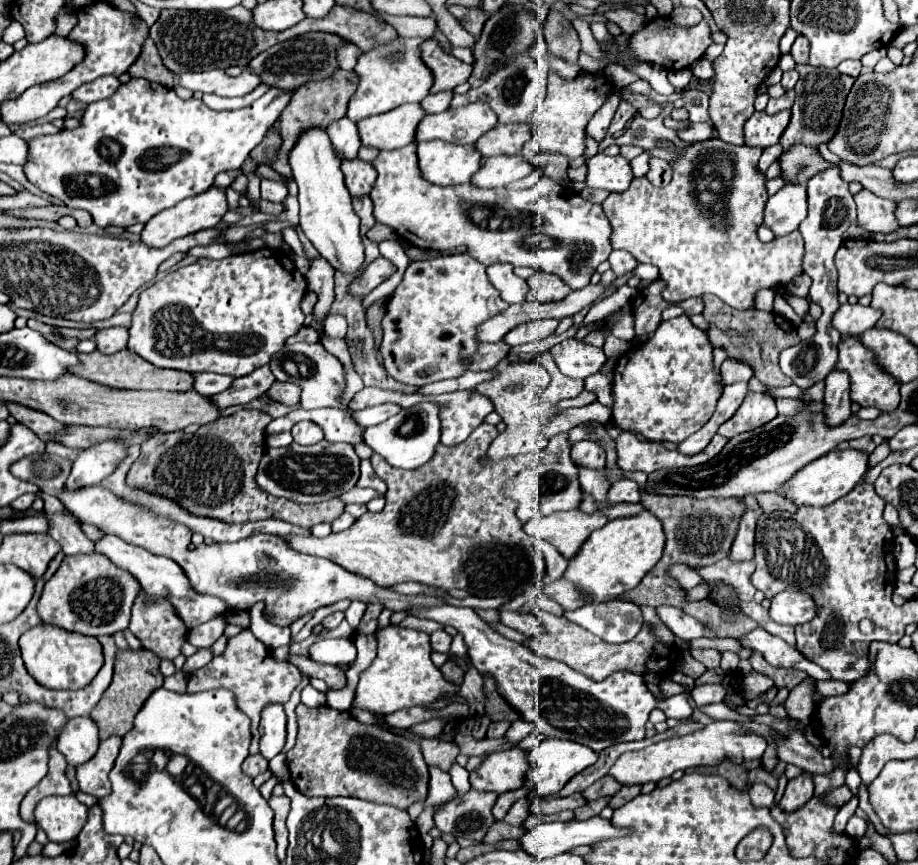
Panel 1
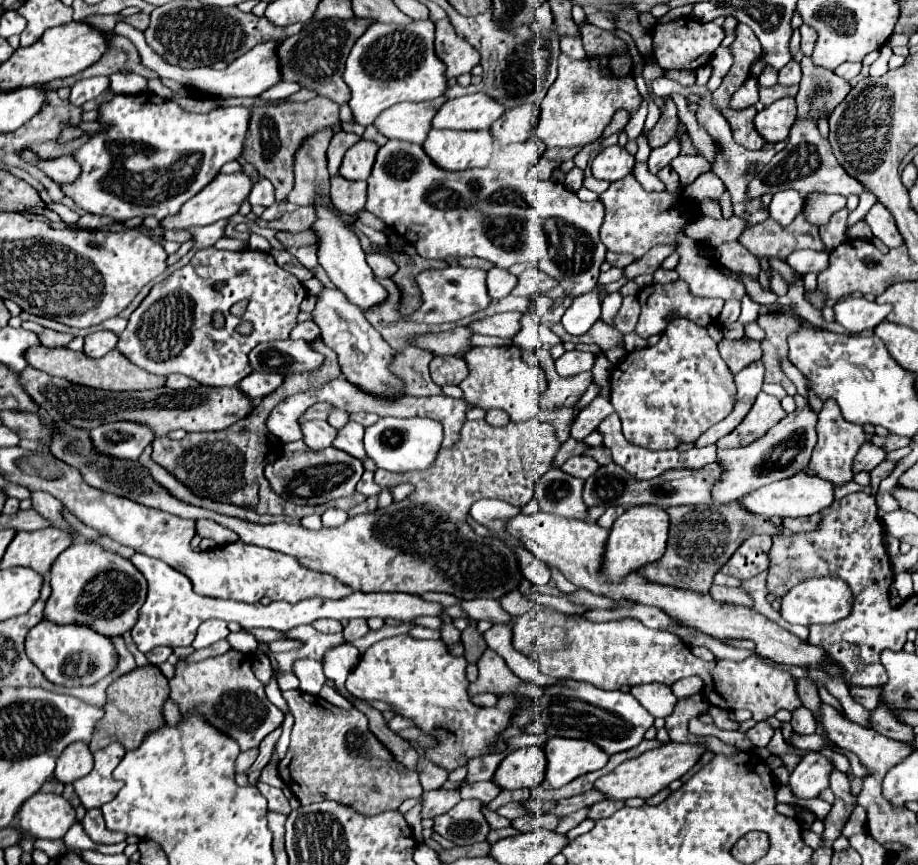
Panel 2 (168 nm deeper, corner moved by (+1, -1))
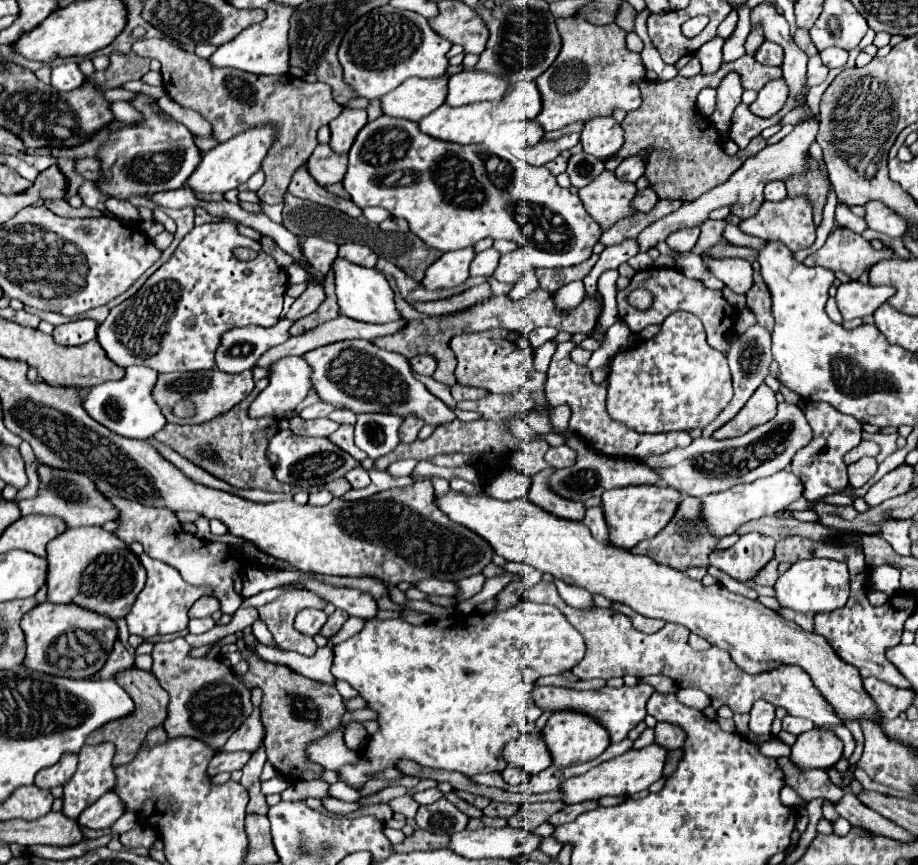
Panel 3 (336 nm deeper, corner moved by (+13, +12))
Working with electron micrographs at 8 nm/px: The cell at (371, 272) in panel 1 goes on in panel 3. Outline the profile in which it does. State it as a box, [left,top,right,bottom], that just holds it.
[339,242,377,268]

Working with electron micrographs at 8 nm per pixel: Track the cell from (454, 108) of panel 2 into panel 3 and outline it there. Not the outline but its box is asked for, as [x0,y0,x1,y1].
[445,70,507,108]

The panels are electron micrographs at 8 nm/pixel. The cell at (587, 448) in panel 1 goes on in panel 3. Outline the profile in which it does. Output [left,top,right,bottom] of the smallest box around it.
[545,446,575,468]

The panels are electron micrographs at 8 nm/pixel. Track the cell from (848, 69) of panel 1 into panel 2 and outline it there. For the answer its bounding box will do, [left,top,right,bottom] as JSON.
[835,63,861,81]

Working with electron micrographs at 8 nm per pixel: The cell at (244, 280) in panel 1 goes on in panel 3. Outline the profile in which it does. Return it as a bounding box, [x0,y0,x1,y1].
[97,220,289,372]

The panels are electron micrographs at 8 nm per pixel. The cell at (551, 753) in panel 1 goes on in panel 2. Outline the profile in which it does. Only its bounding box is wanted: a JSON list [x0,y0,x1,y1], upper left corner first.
[545,737,609,787]

